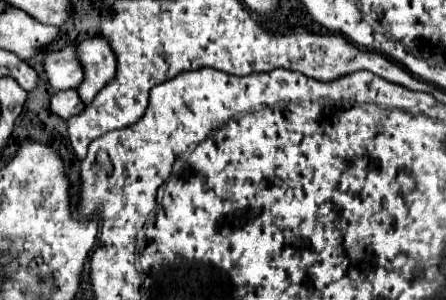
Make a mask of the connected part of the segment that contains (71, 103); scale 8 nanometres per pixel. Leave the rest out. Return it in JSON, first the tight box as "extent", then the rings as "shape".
{"extent":[50,89,84,119],"shape":[[[64,89],[56,91],[50,99],[50,109],[62,119],[70,119],[72,115],[80,113],[84,109],[84,103],[80,101],[80,95],[76,89]]]}

